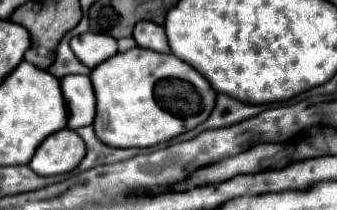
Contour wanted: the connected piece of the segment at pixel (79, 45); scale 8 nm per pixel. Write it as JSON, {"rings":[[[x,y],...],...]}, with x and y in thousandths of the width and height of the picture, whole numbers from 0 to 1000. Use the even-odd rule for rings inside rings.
{"rings":[[[267,148],[249,167],[214,176],[208,224],[220,262],[267,329],[297,310],[297,290],[315,290],[320,271],[350,252],[350,214],[338,176],[303,167],[303,157],[267,157]]]}

